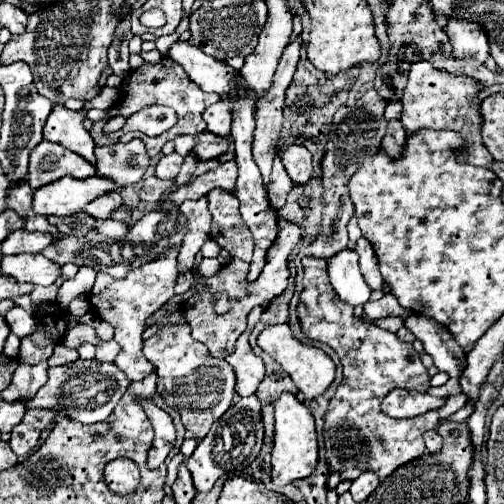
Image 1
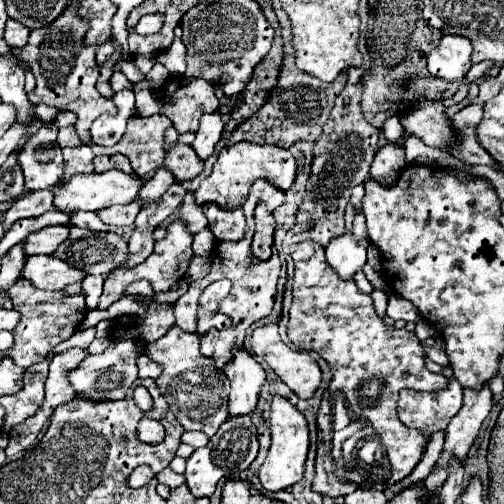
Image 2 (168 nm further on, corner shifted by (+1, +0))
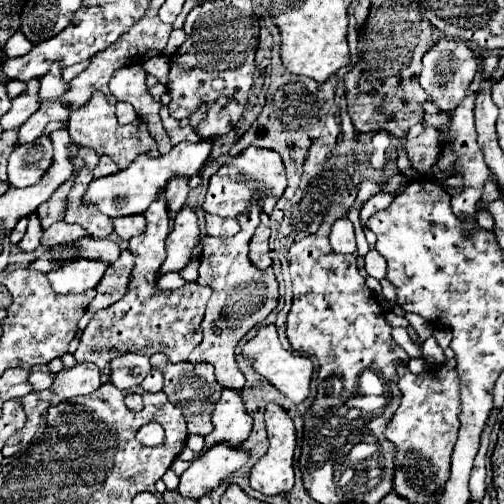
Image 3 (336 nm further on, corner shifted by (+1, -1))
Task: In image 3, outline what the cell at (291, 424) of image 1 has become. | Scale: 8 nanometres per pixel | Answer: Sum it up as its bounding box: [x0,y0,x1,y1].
[251,402,297,496]

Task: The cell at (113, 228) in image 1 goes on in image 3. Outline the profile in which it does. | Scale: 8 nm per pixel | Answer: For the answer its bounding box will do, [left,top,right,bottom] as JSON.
[65,208,113,238]

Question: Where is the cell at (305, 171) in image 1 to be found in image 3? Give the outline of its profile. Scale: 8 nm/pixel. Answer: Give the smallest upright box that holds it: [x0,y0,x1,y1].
[203,146,287,216]

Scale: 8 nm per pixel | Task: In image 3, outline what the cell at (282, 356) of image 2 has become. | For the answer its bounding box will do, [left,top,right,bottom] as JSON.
[243,324,313,404]

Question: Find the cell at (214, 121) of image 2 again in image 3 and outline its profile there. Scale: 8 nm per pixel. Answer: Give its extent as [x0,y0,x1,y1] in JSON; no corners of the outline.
[83,140,213,218]

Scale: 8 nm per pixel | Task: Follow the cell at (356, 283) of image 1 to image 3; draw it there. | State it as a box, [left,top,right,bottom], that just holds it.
[329,216,357,254]

